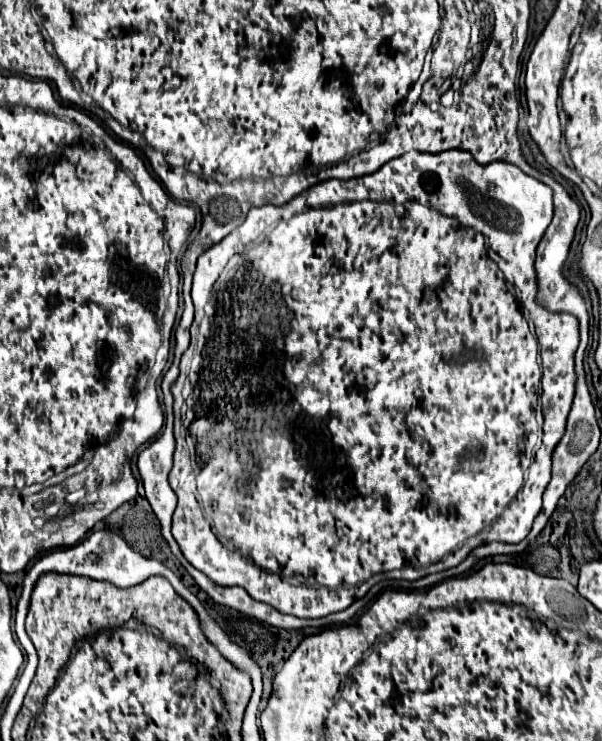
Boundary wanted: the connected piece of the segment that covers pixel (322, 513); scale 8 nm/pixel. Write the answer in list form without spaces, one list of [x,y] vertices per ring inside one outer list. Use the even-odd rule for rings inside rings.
[[[446,150],[446,152],[440,152],[440,154],[408,152],[408,154],[398,156],[398,158],[384,164],[374,174],[352,178],[352,180],[326,180],[326,182],[320,182],[320,184],[312,186],[310,190],[306,190],[304,194],[296,196],[294,200],[290,200],[284,206],[266,204],[266,206],[260,206],[260,208],[252,208],[248,212],[248,216],[246,216],[242,226],[238,226],[234,232],[230,232],[228,238],[224,238],[224,242],[218,242],[216,246],[208,248],[198,258],[198,266],[196,266],[196,272],[193,274],[191,289],[191,297],[195,309],[193,321],[202,321],[203,317],[206,316],[206,330],[202,332],[202,348],[198,348],[198,352],[186,351],[182,355],[179,365],[179,377],[171,388],[175,401],[179,401],[174,402],[176,403],[174,404],[176,452],[174,452],[174,466],[170,470],[170,486],[172,486],[172,490],[178,496],[178,506],[176,506],[176,512],[174,512],[172,517],[172,535],[176,538],[184,558],[194,568],[204,572],[218,586],[240,586],[254,600],[270,604],[270,606],[274,606],[276,610],[280,610],[284,614],[292,614],[292,616],[298,616],[298,618],[322,618],[322,616],[346,610],[354,602],[354,586],[358,586],[362,582],[365,582],[365,584],[362,587],[357,587],[356,599],[362,598],[367,593],[369,586],[384,579],[386,576],[391,579],[418,580],[426,576],[426,574],[442,572],[443,570],[458,566],[480,544],[494,542],[494,540],[516,544],[516,542],[524,540],[528,536],[530,528],[532,528],[532,522],[534,522],[536,514],[542,508],[542,494],[544,494],[544,490],[546,490],[546,486],[548,486],[548,482],[552,478],[552,450],[556,448],[556,444],[564,436],[564,426],[566,426],[566,418],[568,418],[568,412],[570,412],[570,406],[572,406],[572,398],[574,398],[574,388],[576,388],[574,354],[576,354],[576,348],[578,348],[578,342],[580,342],[580,326],[578,326],[578,318],[576,316],[566,314],[566,312],[552,312],[552,310],[548,310],[548,308],[544,308],[544,306],[540,306],[536,302],[536,288],[538,288],[538,278],[536,278],[536,272],[534,272],[536,246],[540,244],[546,228],[550,226],[552,214],[554,214],[552,188],[542,184],[540,180],[524,174],[516,164],[510,164],[510,162],[490,162],[486,166],[480,166],[472,158],[472,154],[468,154],[464,150]],[[466,190],[470,192],[470,198],[474,198],[476,202],[482,202],[484,206],[494,208],[494,210],[490,210],[486,214],[486,220],[476,222],[476,218],[474,218],[476,202],[468,202]],[[228,334],[232,334],[232,338],[236,338],[236,342],[228,342]],[[188,394],[190,394],[190,402],[188,402],[188,412],[184,414],[186,402],[183,402],[183,400],[180,402],[180,398],[188,398]],[[182,414],[184,414],[182,430],[176,432],[176,428],[180,428],[178,416],[182,416]]]

